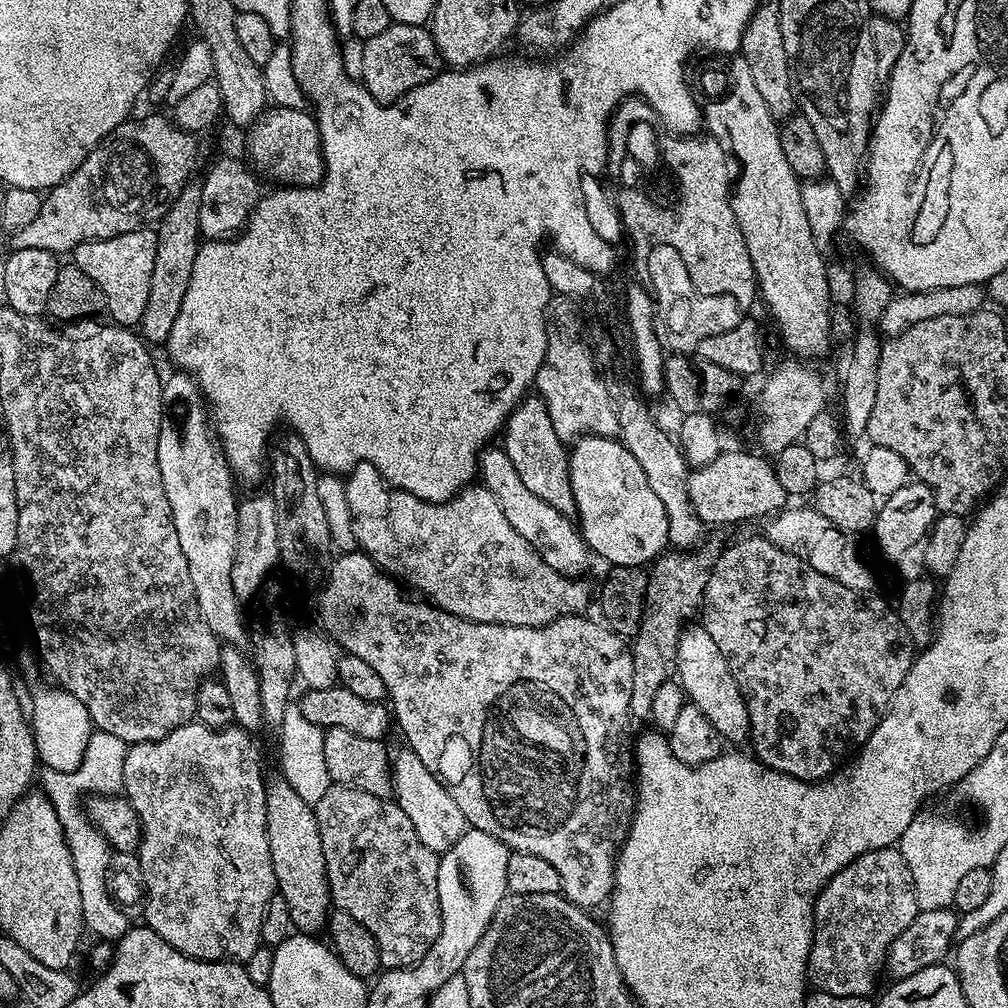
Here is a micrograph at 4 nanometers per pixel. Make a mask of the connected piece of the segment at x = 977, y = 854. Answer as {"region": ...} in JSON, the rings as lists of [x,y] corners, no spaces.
{"region":[[[916,815],[898,841],[900,853],[914,882],[916,906],[921,912],[949,907],[958,881],[969,870],[988,868],[997,849],[997,845],[991,844],[984,832],[975,832],[974,829],[967,828],[956,820],[947,820],[944,816],[924,815]]]}

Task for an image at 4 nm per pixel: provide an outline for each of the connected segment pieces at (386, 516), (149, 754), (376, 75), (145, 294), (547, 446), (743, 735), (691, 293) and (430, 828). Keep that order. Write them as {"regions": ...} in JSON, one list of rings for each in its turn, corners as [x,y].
{"regions":[[[[365,463],[357,464],[351,472],[347,473],[346,483],[348,485],[348,501],[352,511],[352,525],[354,526],[359,551],[366,553],[382,571],[387,572],[401,585],[407,586],[409,584],[416,591],[413,593],[419,594],[427,603],[440,608],[442,611],[449,612],[451,616],[457,616],[470,622],[478,622],[479,624],[505,624],[506,626],[541,628],[554,623],[561,617],[578,616],[585,611],[584,607],[588,604],[588,596],[584,593],[584,588],[580,585],[580,582],[558,574],[558,570],[550,570],[550,566],[546,566],[546,562],[542,562],[542,558],[538,558],[538,554],[532,549],[530,542],[526,542],[526,538],[522,538],[522,534],[518,534],[518,530],[514,530],[514,526],[510,526],[510,522],[506,522],[506,514],[502,514],[502,506],[498,506],[498,498],[494,498],[494,494],[489,488],[469,486],[462,489],[454,499],[445,500],[443,504],[435,504],[434,502],[420,500],[409,492],[393,490],[378,474],[374,465]]],[[[189,722],[178,726],[161,740],[151,740],[141,744],[133,744],[126,754],[124,767],[123,795],[138,810],[142,838],[140,839],[140,865],[144,879],[144,894],[142,909],[144,908],[143,923],[158,934],[174,950],[186,954],[195,960],[235,960],[247,962],[261,947],[260,931],[262,918],[268,913],[268,904],[277,895],[276,875],[274,866],[270,862],[270,842],[267,834],[266,808],[266,775],[264,776],[264,756],[256,745],[257,737],[247,728],[233,726],[231,728],[208,728],[199,722]]],[[[392,23],[382,34],[363,41],[358,79],[380,104],[394,104],[410,90],[430,82],[442,71],[440,51],[431,31],[419,24]]],[[[152,226],[76,247],[74,263],[97,284],[104,295],[107,311],[112,311],[111,319],[121,326],[139,325],[142,310],[146,310],[146,298],[150,298],[150,274],[154,274],[155,249],[156,228]]],[[[529,394],[520,401],[520,405],[508,416],[508,423],[502,429],[502,447],[505,454],[514,462],[514,470],[518,470],[518,478],[522,483],[542,498],[542,502],[550,502],[554,510],[563,516],[576,516],[574,490],[570,486],[570,470],[568,469],[568,453],[565,441],[558,438],[558,433],[550,422],[550,410],[539,394]]],[[[703,626],[685,627],[684,633],[678,642],[678,654],[676,655],[675,675],[681,687],[684,689],[685,697],[710,718],[710,724],[714,730],[725,741],[733,740],[733,745],[740,746],[740,743],[749,739],[748,711],[746,702],[738,690],[738,682],[734,682],[734,674],[726,662],[726,654],[718,650],[714,638]]],[[[668,268],[662,269],[661,272],[653,271],[651,278],[650,286],[654,291],[654,330],[665,353],[699,353],[702,338],[722,334],[729,326],[736,323],[737,313],[728,312],[727,299],[700,295],[689,279],[675,280]]],[[[406,746],[401,749],[390,760],[395,803],[413,823],[422,844],[437,854],[443,854],[467,831],[467,820],[454,798],[450,797],[446,788],[422,765],[422,760],[412,749]]]]}

